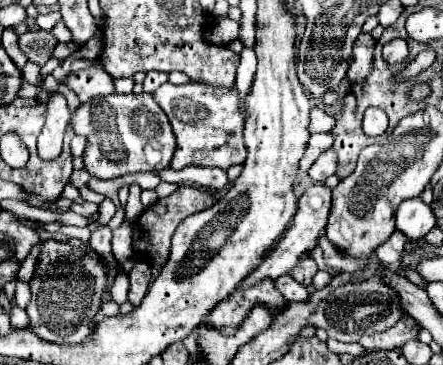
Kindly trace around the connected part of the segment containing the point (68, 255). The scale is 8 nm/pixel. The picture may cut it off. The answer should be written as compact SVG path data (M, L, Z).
M47 241L41 247L29 285L31 301L25 311L33 331L53 343L73 345L81 343L91 333L91 325L99 313L103 293L107 291L107 267L93 249L79 249L67 243Z

